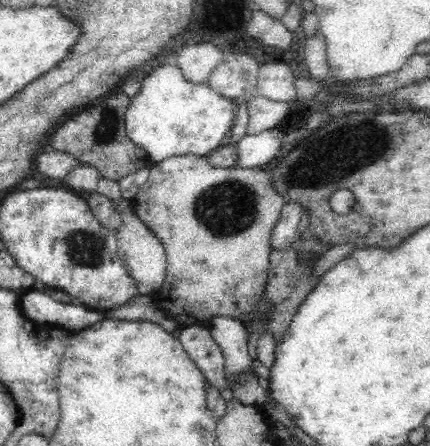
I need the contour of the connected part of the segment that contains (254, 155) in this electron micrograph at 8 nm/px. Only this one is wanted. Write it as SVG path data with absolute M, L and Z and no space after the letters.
M275 126L251 136L243 136L236 143L240 161L236 166L243 168L258 167L272 161L284 145L284 132Z

